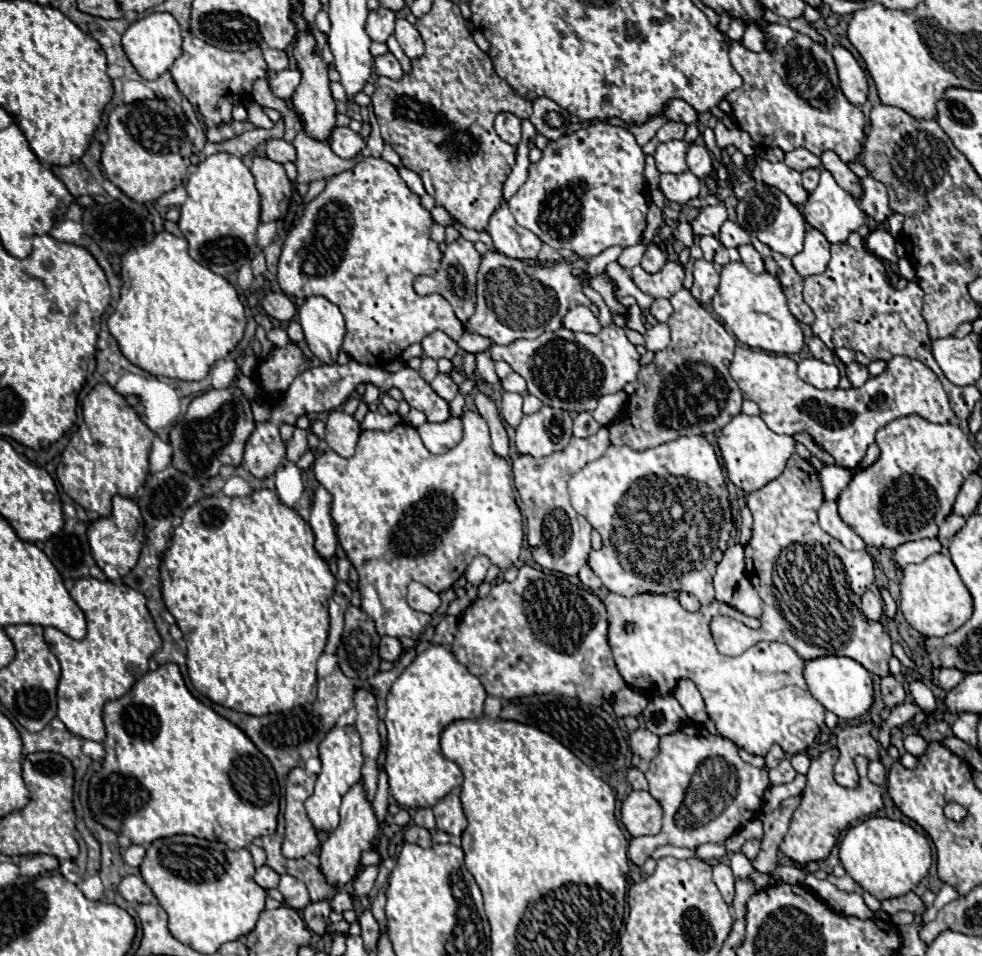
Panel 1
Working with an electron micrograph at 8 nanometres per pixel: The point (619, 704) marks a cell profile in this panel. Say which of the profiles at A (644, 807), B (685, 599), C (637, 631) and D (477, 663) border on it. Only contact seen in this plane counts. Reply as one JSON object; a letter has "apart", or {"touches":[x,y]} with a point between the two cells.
{"A":"apart","B":"apart","C":{"touches":[637,692]},"D":{"touches":[616,693]}}

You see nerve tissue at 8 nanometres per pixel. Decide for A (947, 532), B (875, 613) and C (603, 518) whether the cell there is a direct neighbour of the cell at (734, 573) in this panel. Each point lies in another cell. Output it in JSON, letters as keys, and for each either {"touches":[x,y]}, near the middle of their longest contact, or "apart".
{"A":"apart","B":"apart","C":{"touches":[715,570]}}

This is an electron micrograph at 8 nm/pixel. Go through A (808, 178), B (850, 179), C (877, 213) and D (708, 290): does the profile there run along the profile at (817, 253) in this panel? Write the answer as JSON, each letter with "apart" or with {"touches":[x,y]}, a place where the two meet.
{"A":"apart","B":"apart","C":"apart","D":"apart"}

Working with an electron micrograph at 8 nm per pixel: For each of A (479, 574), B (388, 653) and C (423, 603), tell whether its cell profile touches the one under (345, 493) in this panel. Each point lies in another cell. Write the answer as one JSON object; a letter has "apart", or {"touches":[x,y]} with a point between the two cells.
{"A":{"touches":[477,556]},"B":{"touches":[390,636]},"C":{"touches":[427,587]}}

